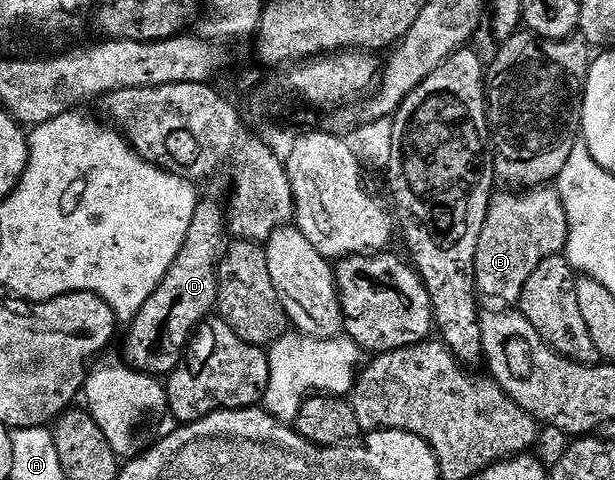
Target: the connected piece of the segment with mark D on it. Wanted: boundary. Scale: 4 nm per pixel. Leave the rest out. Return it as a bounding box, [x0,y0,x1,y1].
[122,196,229,378]

